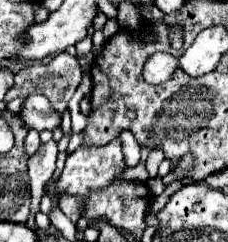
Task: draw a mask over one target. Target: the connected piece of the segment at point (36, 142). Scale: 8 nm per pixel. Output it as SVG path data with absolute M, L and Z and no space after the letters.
M30 131L28 137L26 137L26 141L24 141L26 153L28 153L28 155L34 155L34 153L40 149L40 145L42 145L42 141L40 141L38 133L36 133L36 131Z

